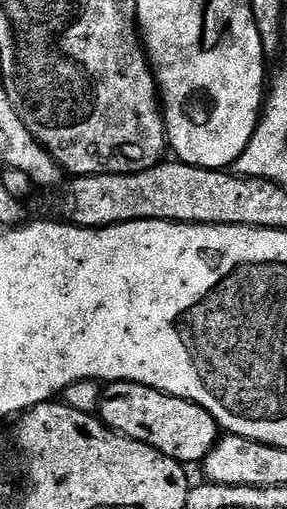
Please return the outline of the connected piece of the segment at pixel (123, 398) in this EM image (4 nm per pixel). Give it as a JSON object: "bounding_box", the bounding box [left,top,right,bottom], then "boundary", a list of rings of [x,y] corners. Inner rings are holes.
{"bounding_box":[97,381,221,463],"boundary":[[[113,381],[102,390],[97,416],[114,433],[145,443],[184,463],[203,462],[221,436],[221,426],[197,403],[132,381]]]}

